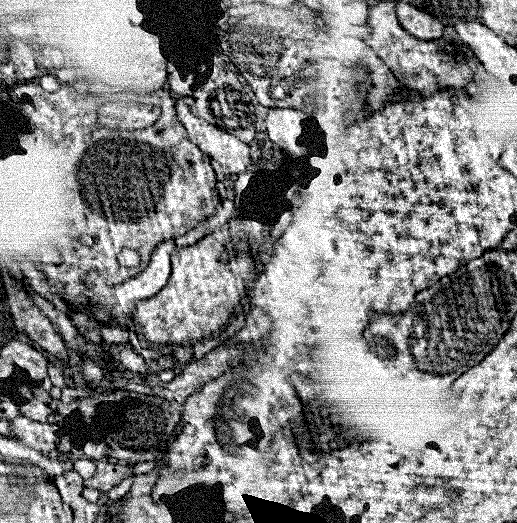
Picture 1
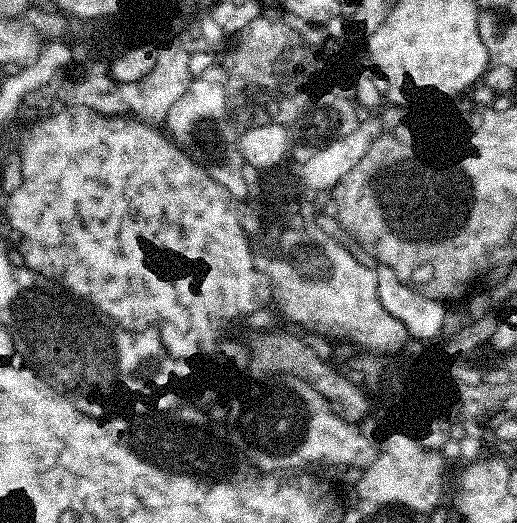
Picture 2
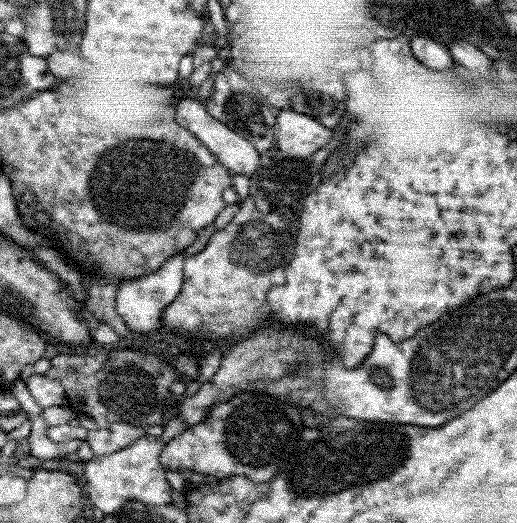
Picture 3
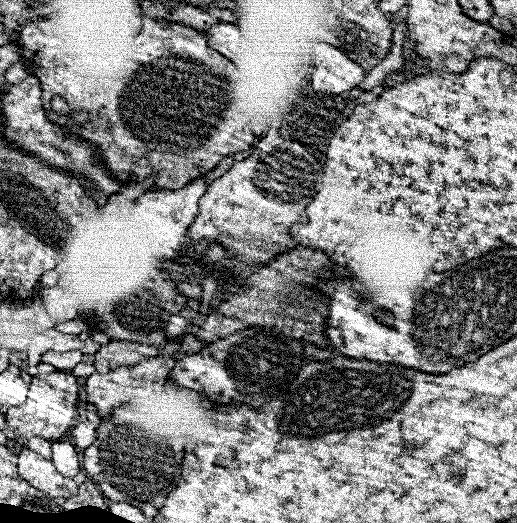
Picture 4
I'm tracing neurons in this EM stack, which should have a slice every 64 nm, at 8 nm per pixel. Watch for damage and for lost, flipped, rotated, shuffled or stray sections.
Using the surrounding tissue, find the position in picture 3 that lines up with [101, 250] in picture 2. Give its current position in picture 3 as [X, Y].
[435, 262]

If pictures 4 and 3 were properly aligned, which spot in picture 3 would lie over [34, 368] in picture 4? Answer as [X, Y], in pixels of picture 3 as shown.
[32, 461]

